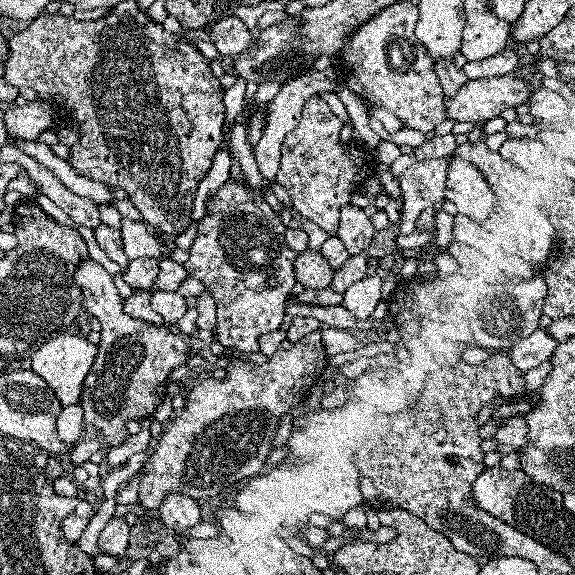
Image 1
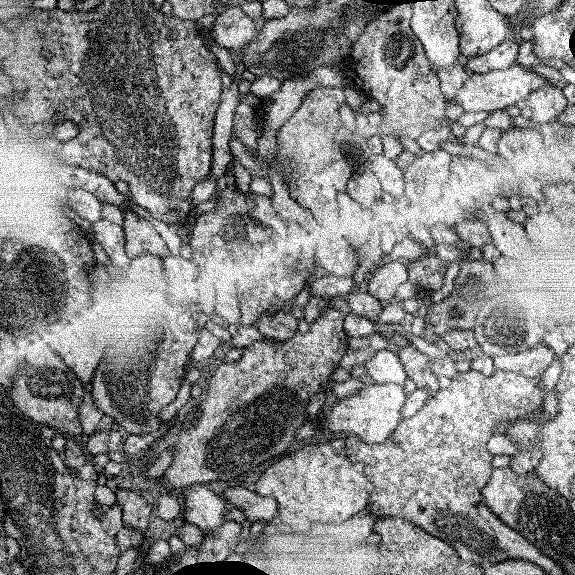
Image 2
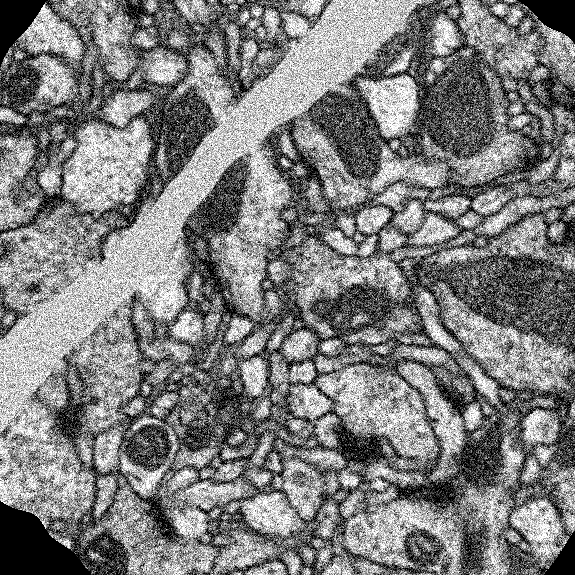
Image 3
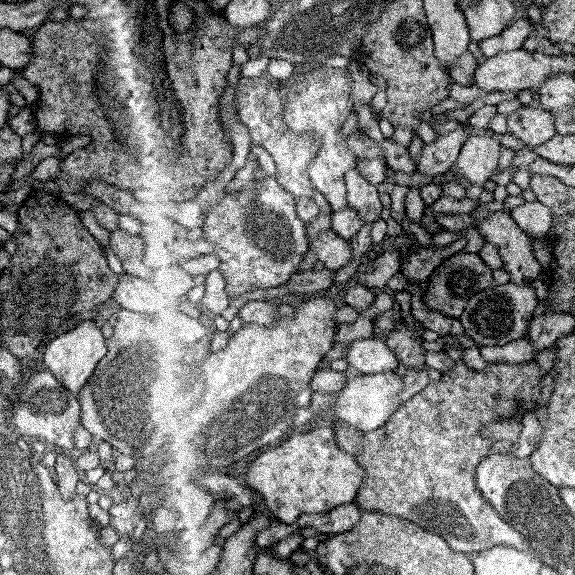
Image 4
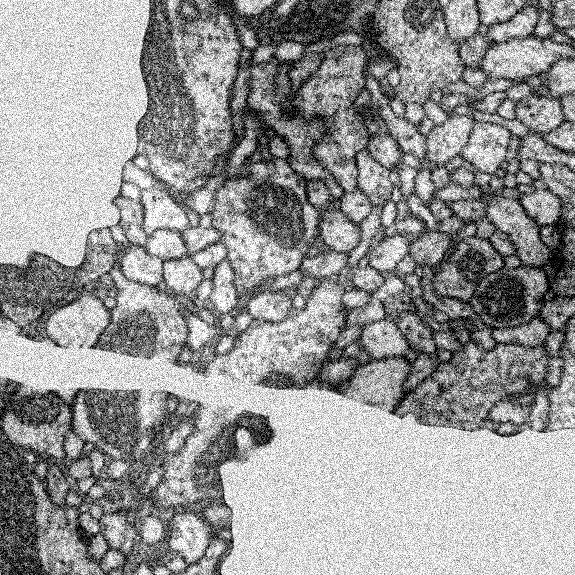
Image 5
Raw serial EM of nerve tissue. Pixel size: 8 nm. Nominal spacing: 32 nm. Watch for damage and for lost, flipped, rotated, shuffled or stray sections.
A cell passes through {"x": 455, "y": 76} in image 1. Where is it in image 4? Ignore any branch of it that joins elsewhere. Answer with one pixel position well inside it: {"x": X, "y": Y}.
{"x": 464, "y": 73}

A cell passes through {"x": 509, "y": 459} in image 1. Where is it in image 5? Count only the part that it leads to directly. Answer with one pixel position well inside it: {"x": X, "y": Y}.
{"x": 539, "y": 420}

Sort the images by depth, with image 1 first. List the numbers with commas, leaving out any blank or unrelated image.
1, 3, 2, 5, 4

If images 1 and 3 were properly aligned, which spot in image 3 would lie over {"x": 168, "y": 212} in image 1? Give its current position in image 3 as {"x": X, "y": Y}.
{"x": 439, "y": 268}

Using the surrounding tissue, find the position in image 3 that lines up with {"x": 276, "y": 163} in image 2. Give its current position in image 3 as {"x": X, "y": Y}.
{"x": 397, "y": 373}

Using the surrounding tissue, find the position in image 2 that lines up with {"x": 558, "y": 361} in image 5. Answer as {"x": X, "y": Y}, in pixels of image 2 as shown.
{"x": 559, "y": 391}

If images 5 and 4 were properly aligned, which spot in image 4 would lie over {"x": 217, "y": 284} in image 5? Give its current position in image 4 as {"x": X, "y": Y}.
{"x": 208, "y": 290}

